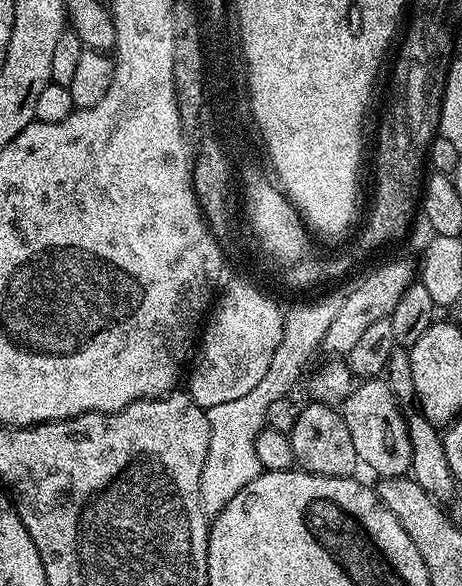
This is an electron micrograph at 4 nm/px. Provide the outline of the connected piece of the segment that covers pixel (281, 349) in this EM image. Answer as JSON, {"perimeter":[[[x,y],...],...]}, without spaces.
{"perimeter":[[[324,296],[321,300],[312,300],[309,304],[296,304],[284,312],[284,337],[274,350],[274,358],[270,358],[270,366],[266,375],[250,394],[242,394],[242,398],[234,398],[234,402],[221,402],[219,406],[207,409],[210,422],[210,450],[206,454],[206,462],[202,466],[200,479],[200,501],[204,515],[215,518],[223,510],[226,502],[242,490],[242,486],[250,486],[254,478],[261,474],[258,462],[256,439],[266,426],[266,410],[270,402],[274,402],[285,394],[291,393],[292,387],[300,380],[308,359],[317,351],[321,351],[326,329],[342,307],[344,296]]]}

